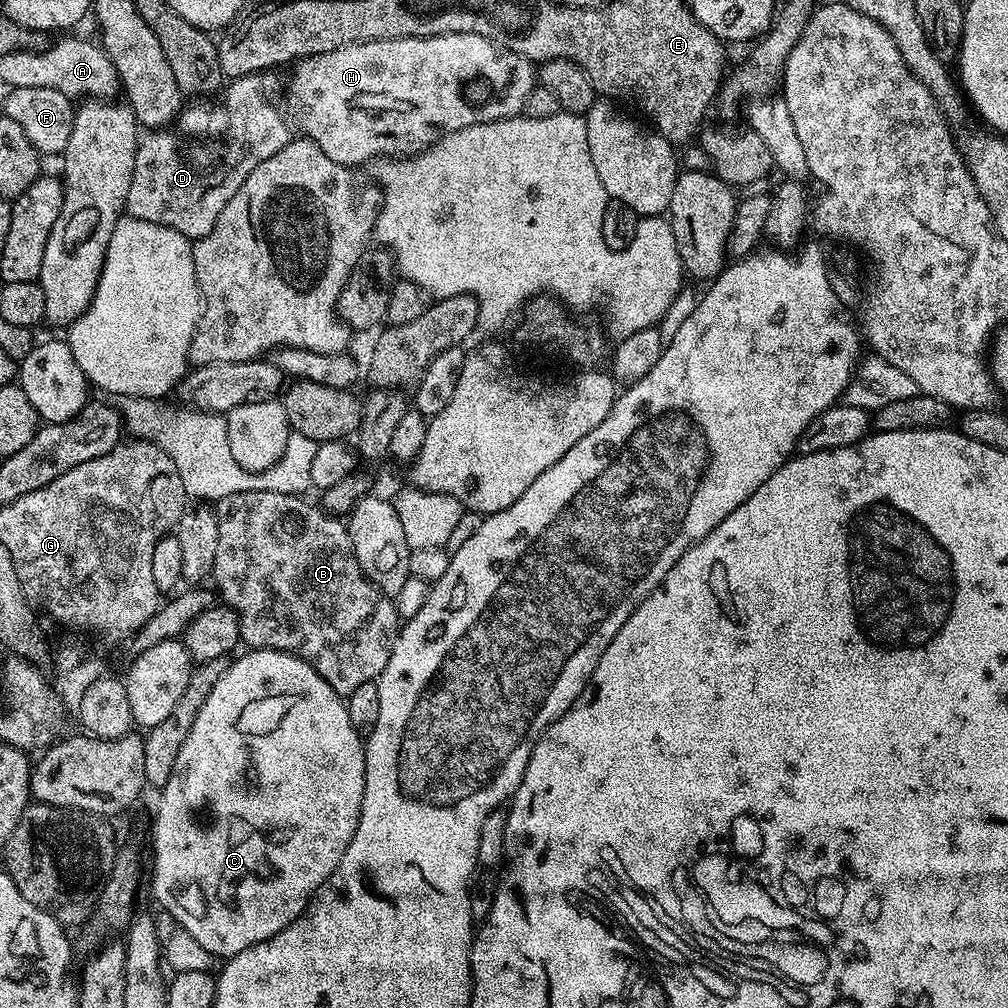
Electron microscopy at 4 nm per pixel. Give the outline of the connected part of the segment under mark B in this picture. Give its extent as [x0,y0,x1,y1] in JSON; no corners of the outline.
[212,492,402,698]

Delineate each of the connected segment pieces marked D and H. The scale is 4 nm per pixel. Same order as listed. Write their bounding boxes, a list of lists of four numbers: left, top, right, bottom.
[[126,74,294,242],[288,32,538,166]]

